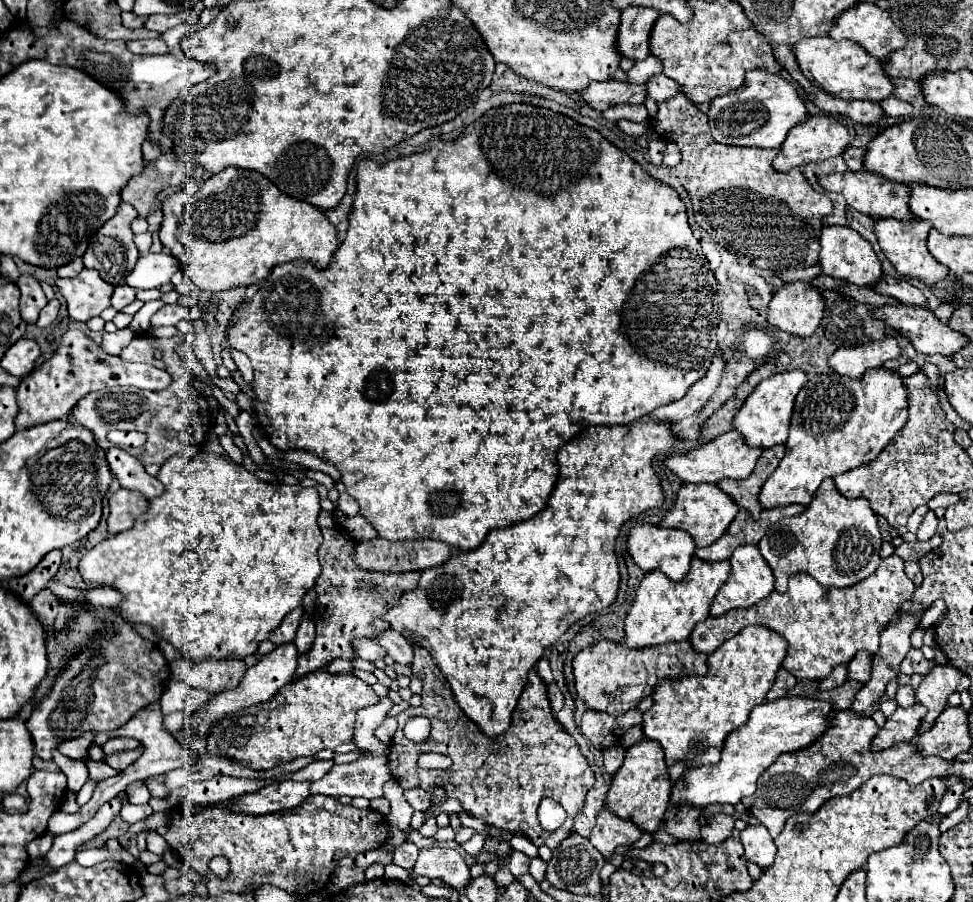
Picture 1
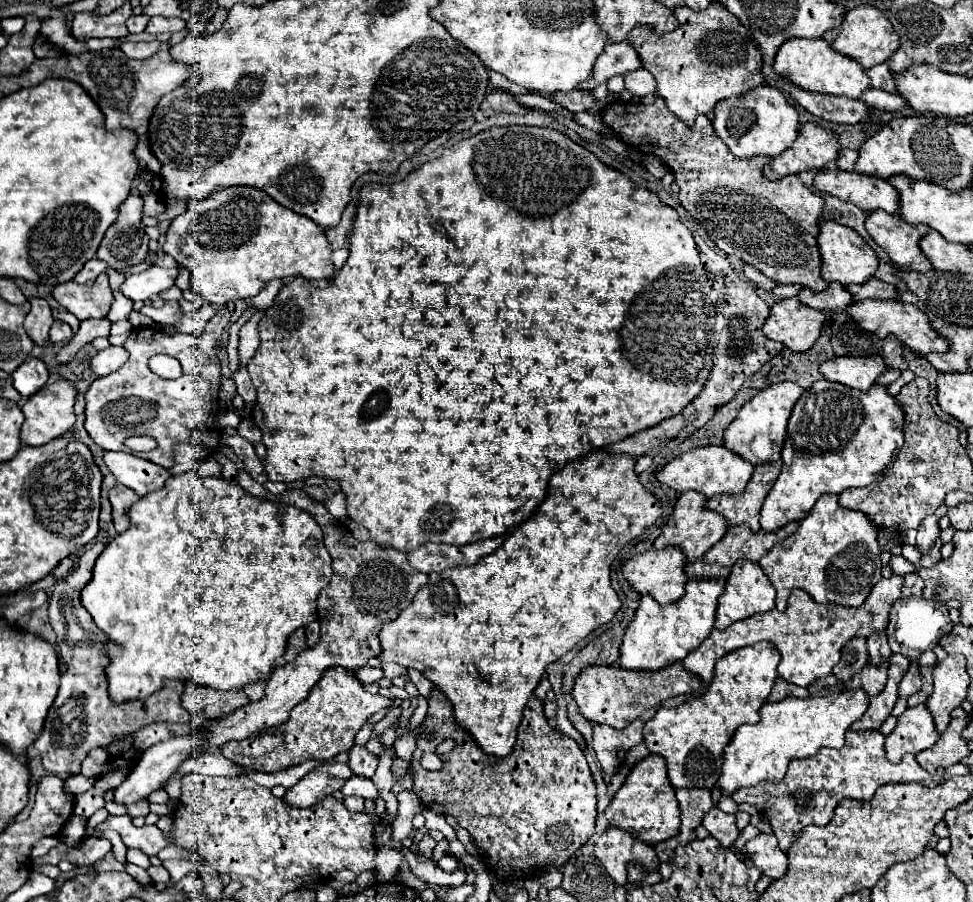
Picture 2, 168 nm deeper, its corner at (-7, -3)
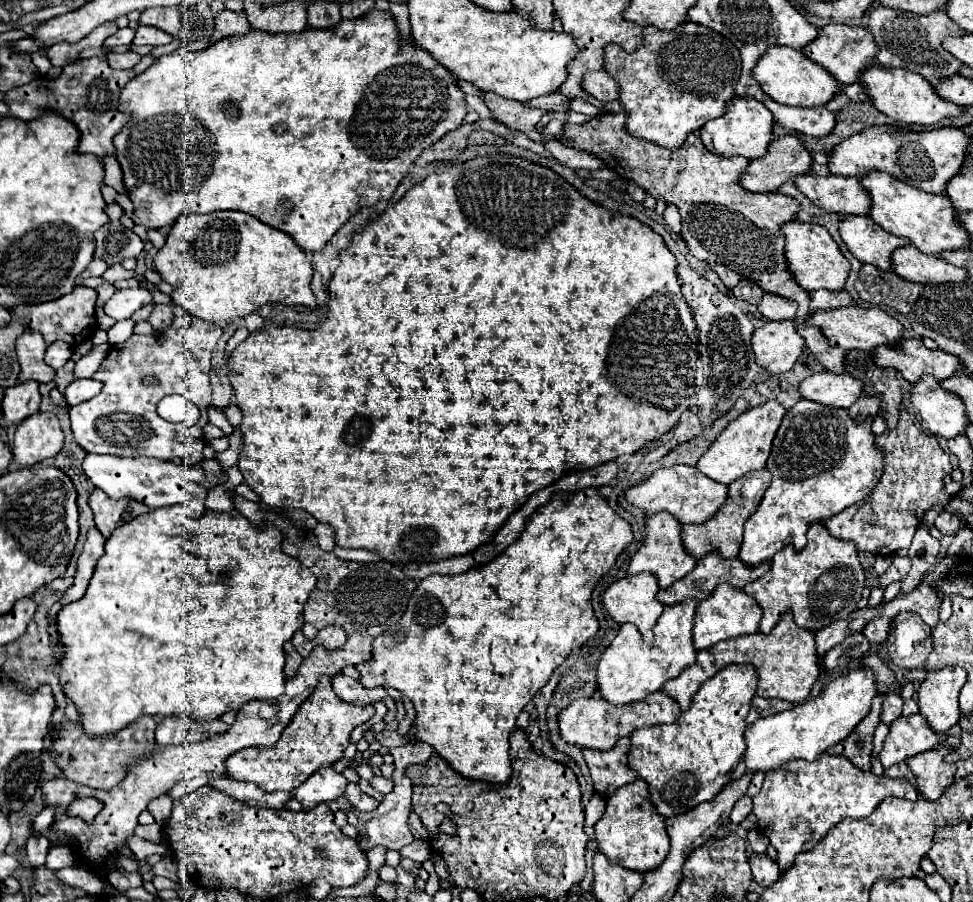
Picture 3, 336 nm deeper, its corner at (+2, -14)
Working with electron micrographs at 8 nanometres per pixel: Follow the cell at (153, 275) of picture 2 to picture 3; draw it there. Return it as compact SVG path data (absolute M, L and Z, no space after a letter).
M137 286L137 288L127 288L127 290L117 290L109 302L105 304L105 312L115 318L115 320L125 320L145 304L153 302L153 292Z

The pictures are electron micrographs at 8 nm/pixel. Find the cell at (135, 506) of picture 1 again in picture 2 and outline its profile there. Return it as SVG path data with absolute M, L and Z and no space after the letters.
M114 485L110 489L110 503L112 503L112 521L114 521L114 529L118 533L122 533L124 529L128 529L130 519L128 519L128 509L138 501L140 497L136 493L132 493L132 489L124 487L124 485Z

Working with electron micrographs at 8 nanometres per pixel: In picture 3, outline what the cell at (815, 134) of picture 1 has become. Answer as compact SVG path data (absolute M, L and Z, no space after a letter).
M781 136L771 142L767 156L751 160L741 186L749 192L775 192L789 178L803 176L811 170L813 156L797 136Z

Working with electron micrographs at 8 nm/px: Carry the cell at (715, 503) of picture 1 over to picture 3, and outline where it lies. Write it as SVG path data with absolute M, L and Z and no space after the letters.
M657 512L647 520L647 536L643 546L637 550L637 554L631 558L629 564L629 574L639 574L639 572L653 572L657 574L659 588L671 586L675 580L691 572L697 564L697 558L693 558L681 540L681 522L669 514L669 512Z

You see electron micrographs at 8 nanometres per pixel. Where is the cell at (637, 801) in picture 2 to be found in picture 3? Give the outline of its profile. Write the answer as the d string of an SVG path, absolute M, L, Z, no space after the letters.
M643 778L625 784L607 800L607 810L603 818L595 824L595 840L597 848L611 862L637 872L647 872L651 868L657 868L665 860L669 848L665 818L657 812L655 804L651 802L649 788Z

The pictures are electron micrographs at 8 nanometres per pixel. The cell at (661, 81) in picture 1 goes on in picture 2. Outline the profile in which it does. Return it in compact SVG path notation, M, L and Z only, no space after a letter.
M636 69L636 71L624 75L624 87L632 95L642 97L642 95L648 95L648 93L656 91L656 81L652 79L652 73L648 73L646 69Z

